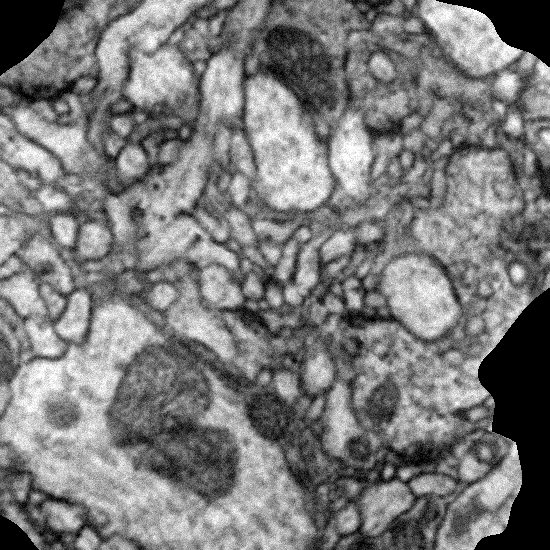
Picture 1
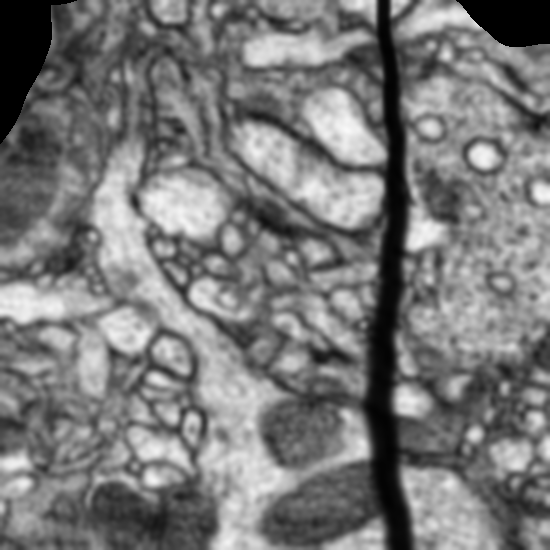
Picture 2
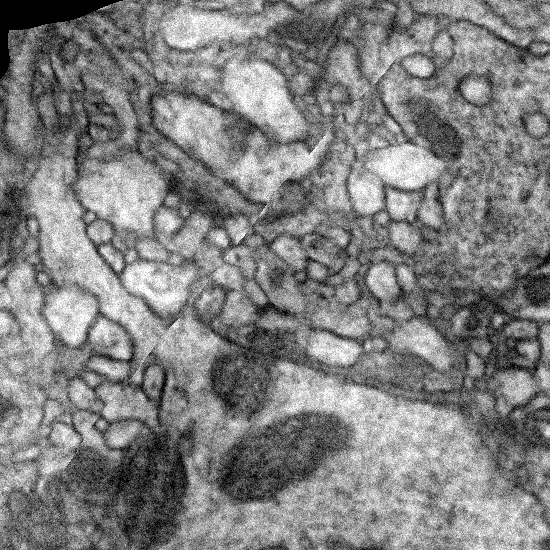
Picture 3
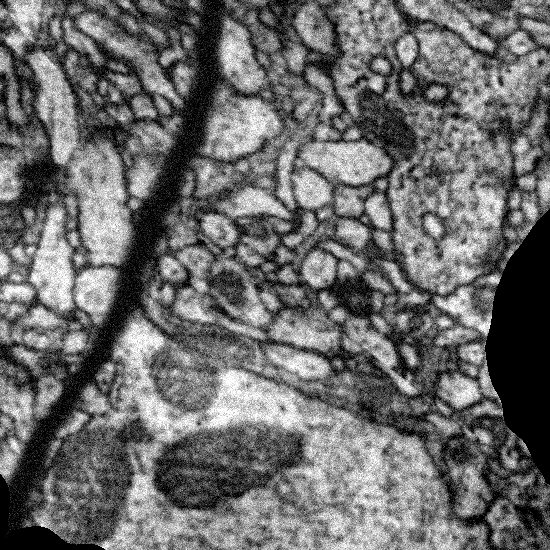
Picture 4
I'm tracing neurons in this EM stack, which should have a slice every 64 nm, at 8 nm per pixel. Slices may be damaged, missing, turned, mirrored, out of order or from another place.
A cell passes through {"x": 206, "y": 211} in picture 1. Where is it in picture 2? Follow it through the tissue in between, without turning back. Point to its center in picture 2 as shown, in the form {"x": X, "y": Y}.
{"x": 342, "y": 275}

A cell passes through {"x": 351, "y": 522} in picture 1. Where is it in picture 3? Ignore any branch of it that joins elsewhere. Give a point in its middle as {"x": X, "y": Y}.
{"x": 517, "y": 385}

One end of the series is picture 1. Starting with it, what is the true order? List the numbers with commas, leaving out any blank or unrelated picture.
1, 2, 3, 4

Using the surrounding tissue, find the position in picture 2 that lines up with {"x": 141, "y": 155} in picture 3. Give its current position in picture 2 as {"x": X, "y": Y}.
{"x": 209, "y": 172}

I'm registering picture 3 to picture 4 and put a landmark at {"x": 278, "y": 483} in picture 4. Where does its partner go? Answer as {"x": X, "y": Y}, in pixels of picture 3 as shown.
{"x": 316, "y": 469}

